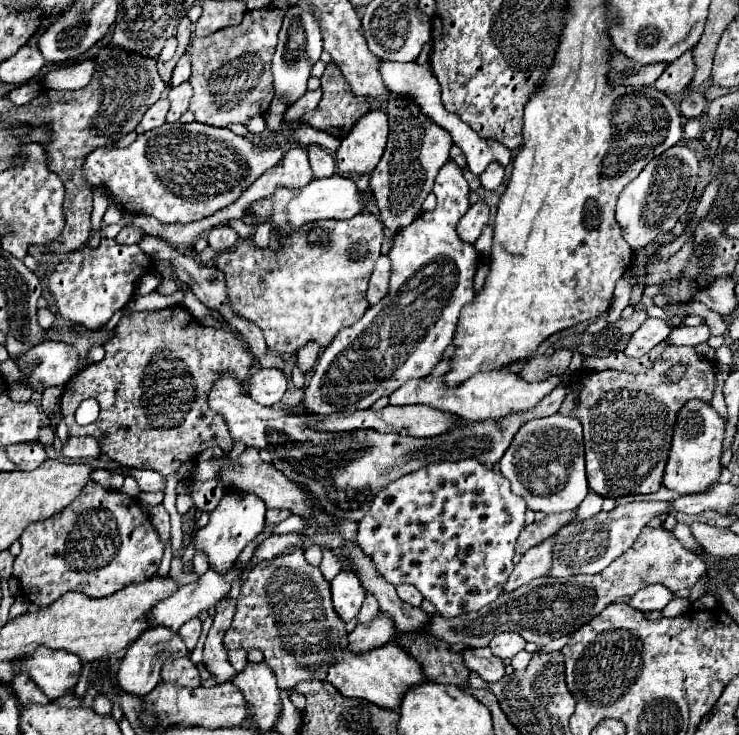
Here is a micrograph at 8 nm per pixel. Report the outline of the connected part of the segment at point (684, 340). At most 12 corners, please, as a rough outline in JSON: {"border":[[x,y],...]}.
{"border":[[709,325],[673,329],[669,345],[699,345],[711,337]]}

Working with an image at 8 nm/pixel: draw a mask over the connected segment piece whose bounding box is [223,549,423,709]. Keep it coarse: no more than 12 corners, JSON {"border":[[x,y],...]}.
{"border":[[287,549],[249,569],[227,649],[279,689],[319,679],[397,709],[423,681],[389,641],[347,649],[329,581]]}

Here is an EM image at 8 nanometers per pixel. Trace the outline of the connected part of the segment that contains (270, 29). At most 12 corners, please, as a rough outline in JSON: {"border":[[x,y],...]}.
{"border":[[283,11],[193,37],[189,111],[227,127],[265,115]]}

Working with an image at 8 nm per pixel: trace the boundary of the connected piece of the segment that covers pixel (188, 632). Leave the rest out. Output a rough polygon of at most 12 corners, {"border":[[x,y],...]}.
{"border":[[197,617],[179,629],[189,651],[195,649],[201,621]]}

